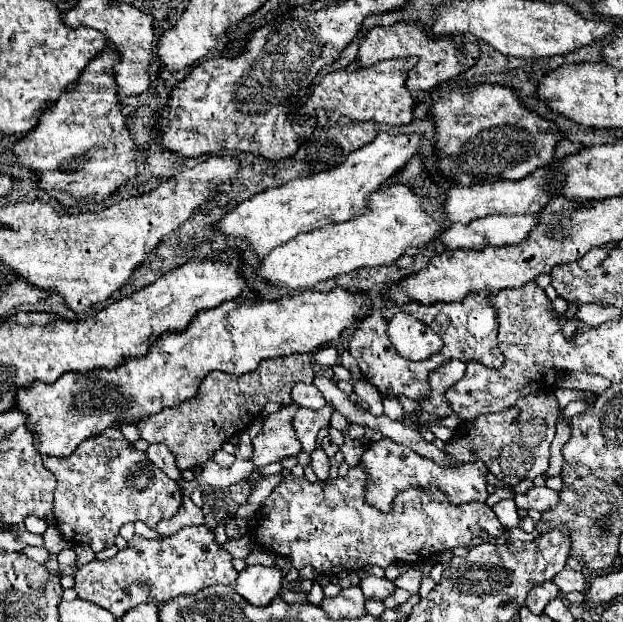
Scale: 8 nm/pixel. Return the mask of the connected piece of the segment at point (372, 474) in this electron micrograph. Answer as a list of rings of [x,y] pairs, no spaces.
[[[383,437],[375,443],[367,443],[365,453],[361,457],[361,467],[367,473],[367,483],[365,483],[365,503],[373,505],[379,511],[391,513],[393,509],[393,501],[397,497],[397,493],[411,489],[411,487],[437,487],[441,489],[447,499],[455,505],[461,503],[471,503],[471,501],[487,501],[489,493],[487,493],[487,483],[485,483],[485,473],[487,467],[483,461],[475,461],[475,463],[465,463],[457,469],[449,469],[449,467],[439,467],[437,463],[433,463],[431,459],[425,459],[421,455],[417,455],[415,451],[411,451],[405,445],[395,443],[389,437]]]

